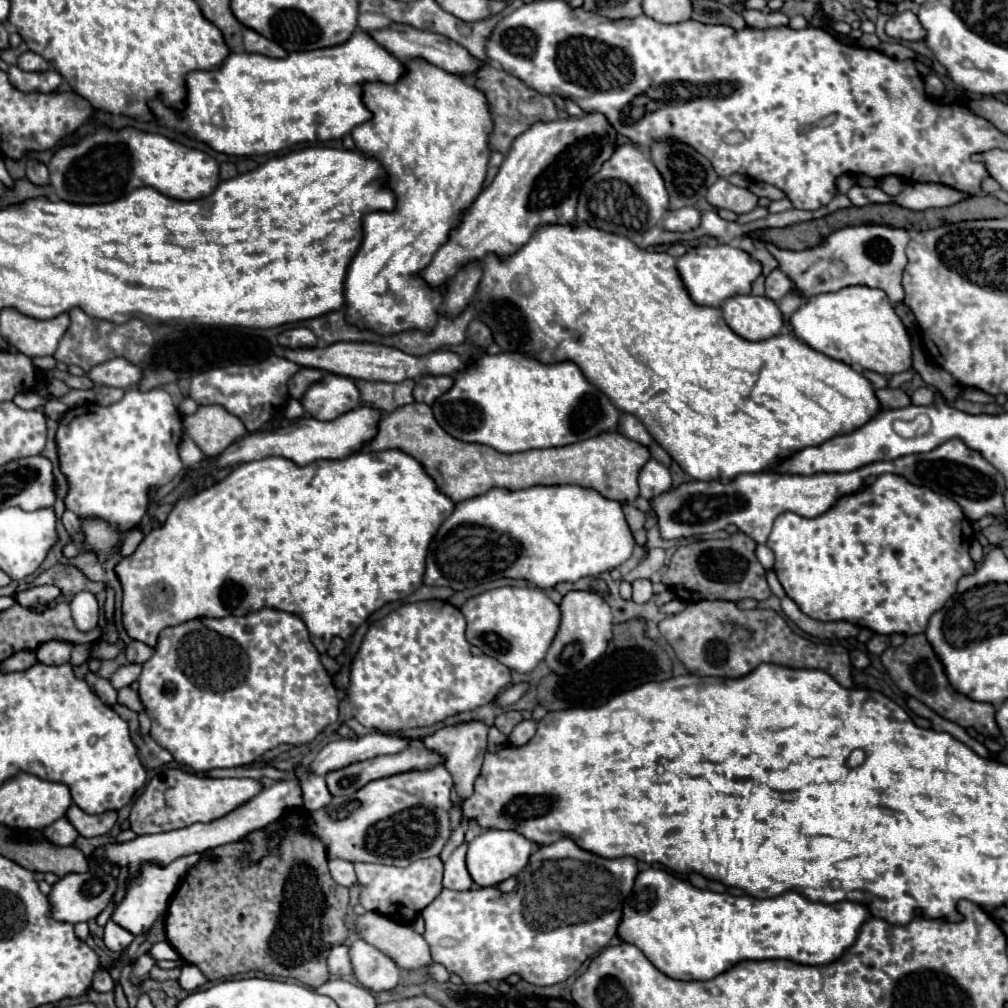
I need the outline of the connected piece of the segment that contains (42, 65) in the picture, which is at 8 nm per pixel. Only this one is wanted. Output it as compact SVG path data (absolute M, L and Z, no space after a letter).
M27 51L27 53L23 53L23 55L19 57L17 67L23 69L23 71L47 71L47 69L49 69L49 63L47 63L41 55Z

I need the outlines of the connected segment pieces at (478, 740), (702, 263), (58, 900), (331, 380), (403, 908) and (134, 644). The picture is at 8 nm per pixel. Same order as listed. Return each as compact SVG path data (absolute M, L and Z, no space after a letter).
M475 721L475 723L467 723L467 725L459 725L459 727L445 727L445 729L439 729L437 733L433 733L433 735L425 735L423 737L423 743L429 749L435 749L435 751L439 751L445 757L447 771L453 777L453 785L455 785L457 797L461 801L463 801L463 797L471 795L475 777L481 771L483 757L487 753L487 731L489 731L489 727L485 723Z
M719 243L713 247L695 247L677 259L679 277L683 277L683 285L687 285L687 293L693 303L719 307L727 297L739 293L751 293L751 283L761 275L761 265L751 259L743 249L731 247L727 243Z
M93 867L87 873L69 873L69 875L61 877L57 883L51 885L47 899L51 901L51 915L57 921L63 921L63 923L67 921L67 923L75 925L75 923L97 917L107 907L107 903L115 895L115 891L117 891L117 881L111 875L103 873L101 869Z
M325 373L321 381L313 383L301 397L301 405L311 417L319 421L331 421L355 407L359 407L359 391L353 379Z
M439 857L419 859L407 867L355 863L355 875L361 885L359 903L365 907L365 911L375 911L405 925L409 925L443 891L443 861Z
M131 641L127 645L127 661L129 663L139 663L141 665L151 657L151 653L153 653L153 649L149 645L141 643L141 641Z

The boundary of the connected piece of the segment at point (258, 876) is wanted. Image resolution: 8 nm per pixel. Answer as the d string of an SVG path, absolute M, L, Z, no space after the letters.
M289 831L283 837L279 853L265 857L257 865L243 867L239 857L247 849L249 845L243 841L217 847L213 853L219 861L209 863L203 859L187 873L167 909L165 933L169 945L173 945L185 963L199 967L207 981L255 969L265 975L291 977L309 987L323 985L329 979L327 955L331 947L341 945L349 935L349 929L343 923L349 905L349 891L331 879L323 843L311 835Z

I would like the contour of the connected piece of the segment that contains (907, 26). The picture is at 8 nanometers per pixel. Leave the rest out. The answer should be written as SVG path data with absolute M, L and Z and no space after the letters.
M911 11L899 13L893 19L889 19L885 31L889 37L903 41L921 41L925 37L925 29L921 27L917 15Z

